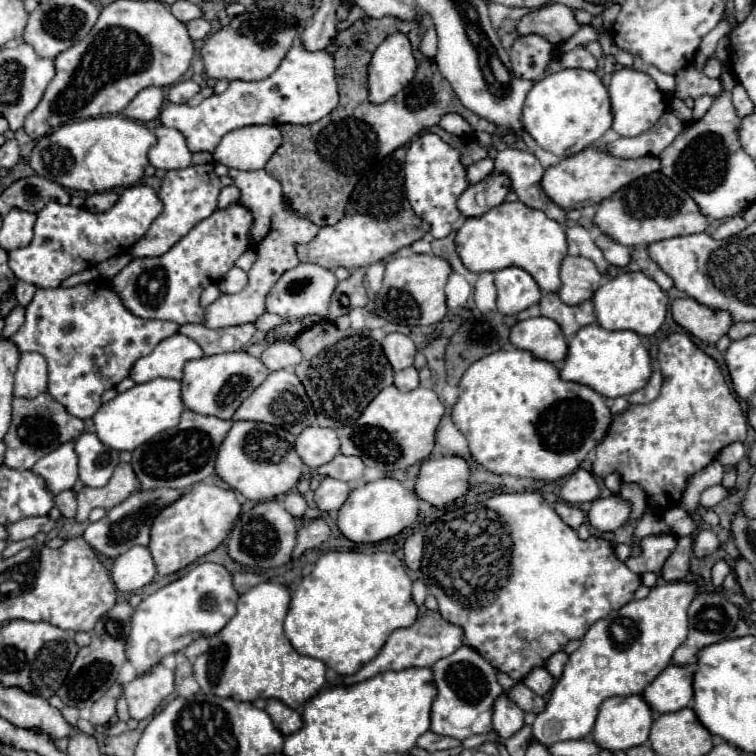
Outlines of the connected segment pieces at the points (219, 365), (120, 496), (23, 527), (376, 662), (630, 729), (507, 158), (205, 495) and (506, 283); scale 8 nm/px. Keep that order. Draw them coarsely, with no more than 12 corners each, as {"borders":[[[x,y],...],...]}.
{"borders":[[[243,350],[189,360],[181,400],[231,420],[267,378]],[[119,464],[101,488],[79,488],[75,520],[109,510],[139,490],[129,464]],[[49,516],[23,518],[5,524],[9,542],[49,532],[55,522]],[[425,610],[395,630],[379,656],[345,684],[385,670],[433,666],[463,642],[463,630]],[[641,694],[607,698],[597,746],[625,752],[649,738],[653,710]],[[505,148],[493,174],[509,176],[519,202],[565,224],[565,210],[541,188],[543,166],[531,152]],[[193,484],[153,520],[157,574],[215,550],[239,512],[233,490]],[[521,268],[495,272],[497,310],[519,314],[541,298]]]}

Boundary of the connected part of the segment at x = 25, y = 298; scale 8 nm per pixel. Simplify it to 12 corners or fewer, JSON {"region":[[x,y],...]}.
{"region":[[17,280],[13,286],[21,306],[33,300],[37,286]]}

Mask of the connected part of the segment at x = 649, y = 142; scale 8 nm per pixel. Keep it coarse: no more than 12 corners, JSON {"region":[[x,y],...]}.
{"region":[[673,114],[605,150],[617,158],[659,156],[683,130]]}

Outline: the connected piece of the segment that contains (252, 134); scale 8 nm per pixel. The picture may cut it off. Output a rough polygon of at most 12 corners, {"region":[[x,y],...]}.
{"region":[[245,126],[223,136],[213,158],[261,170],[279,144],[277,126]]}

